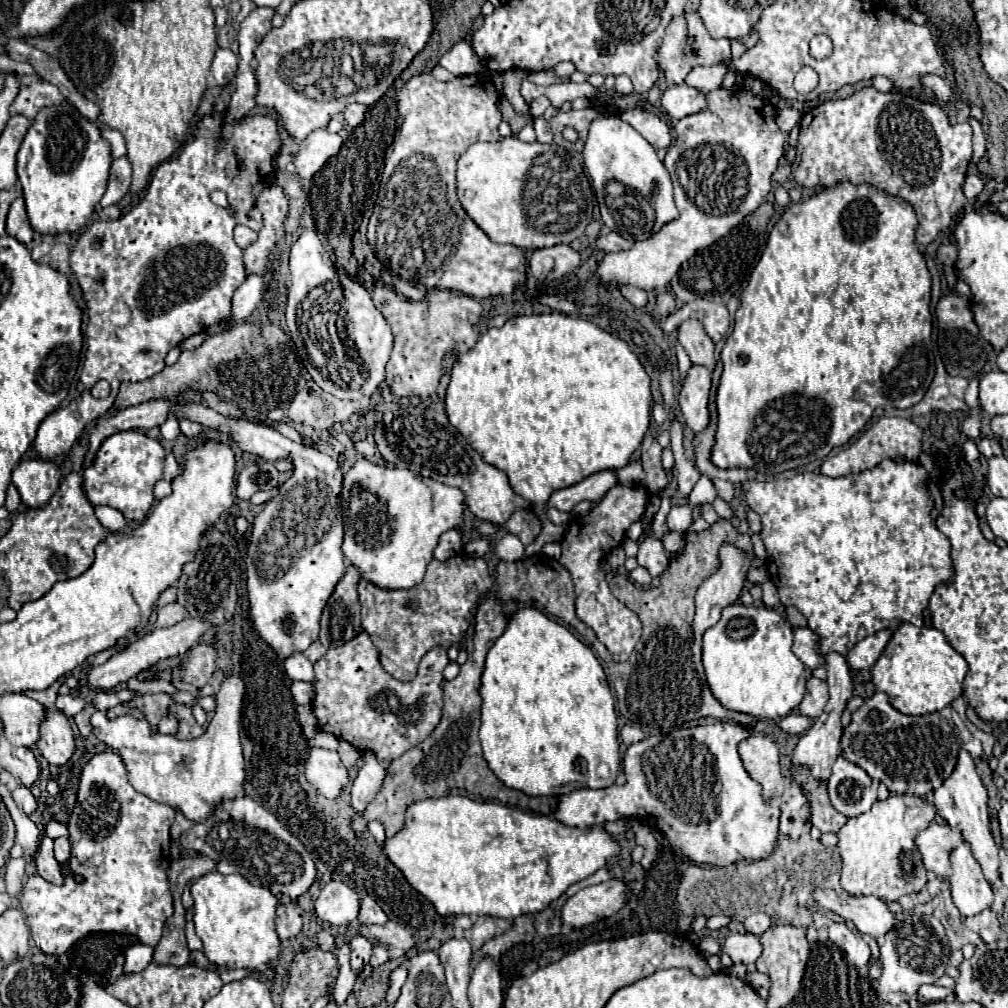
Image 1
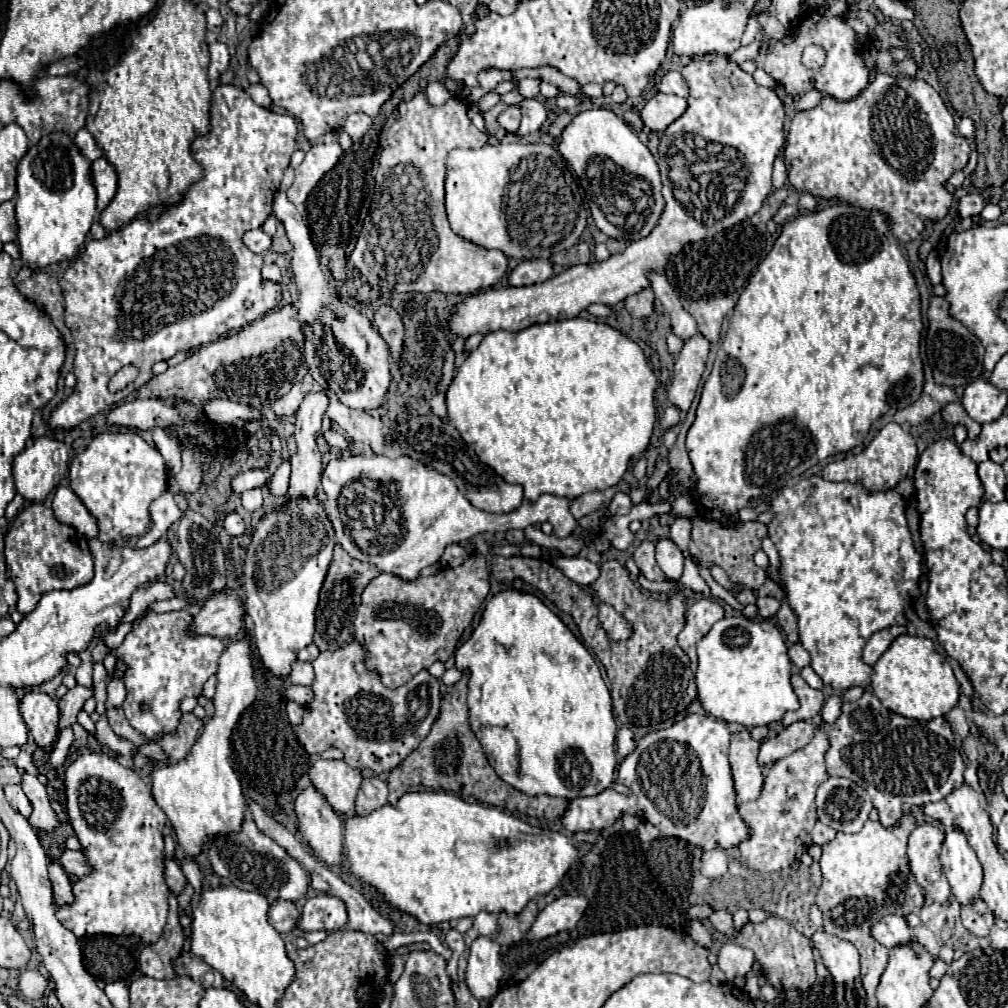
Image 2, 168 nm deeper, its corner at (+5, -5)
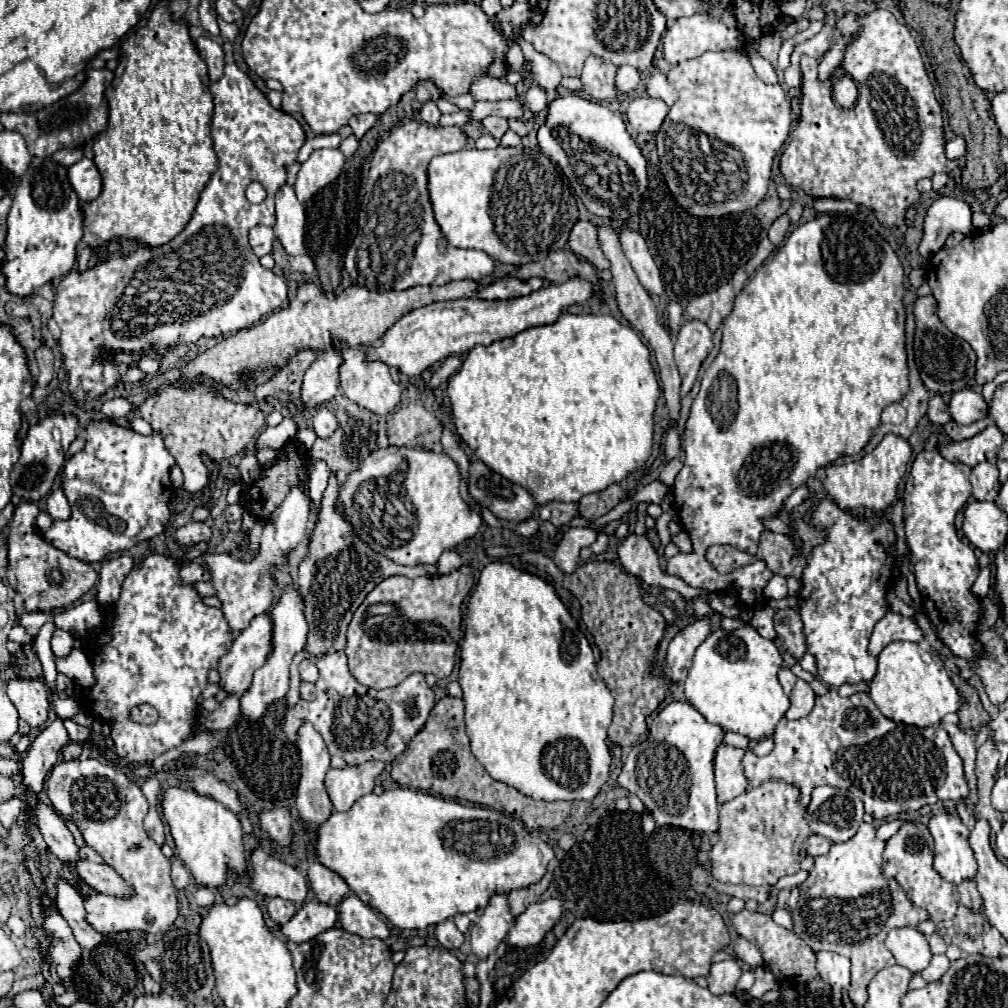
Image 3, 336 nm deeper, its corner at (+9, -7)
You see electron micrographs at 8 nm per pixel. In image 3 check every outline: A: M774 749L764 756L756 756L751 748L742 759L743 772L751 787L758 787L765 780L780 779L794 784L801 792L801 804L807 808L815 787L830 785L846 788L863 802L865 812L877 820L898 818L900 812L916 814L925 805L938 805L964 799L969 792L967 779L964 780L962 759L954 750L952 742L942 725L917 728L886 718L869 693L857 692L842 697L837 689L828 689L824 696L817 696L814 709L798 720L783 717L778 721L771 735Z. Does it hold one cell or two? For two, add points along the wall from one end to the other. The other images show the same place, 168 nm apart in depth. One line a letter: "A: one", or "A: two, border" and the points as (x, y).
A: one

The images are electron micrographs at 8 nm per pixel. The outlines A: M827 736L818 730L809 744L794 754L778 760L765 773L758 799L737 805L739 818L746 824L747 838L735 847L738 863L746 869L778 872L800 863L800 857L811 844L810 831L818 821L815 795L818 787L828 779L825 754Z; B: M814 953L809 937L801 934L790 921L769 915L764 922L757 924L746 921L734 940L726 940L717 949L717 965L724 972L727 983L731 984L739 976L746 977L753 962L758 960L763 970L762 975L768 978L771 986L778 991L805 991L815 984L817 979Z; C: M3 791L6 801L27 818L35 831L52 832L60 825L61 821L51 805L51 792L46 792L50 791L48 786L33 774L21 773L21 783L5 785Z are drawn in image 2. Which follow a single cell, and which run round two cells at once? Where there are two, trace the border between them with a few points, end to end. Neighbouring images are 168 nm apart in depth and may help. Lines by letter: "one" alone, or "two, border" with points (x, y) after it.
A: one
B: two, border (734, 939), (739, 945), (749, 948), (753, 952), (755, 959)
C: two, border (20, 784), (21, 790), (31, 806), (27, 819)

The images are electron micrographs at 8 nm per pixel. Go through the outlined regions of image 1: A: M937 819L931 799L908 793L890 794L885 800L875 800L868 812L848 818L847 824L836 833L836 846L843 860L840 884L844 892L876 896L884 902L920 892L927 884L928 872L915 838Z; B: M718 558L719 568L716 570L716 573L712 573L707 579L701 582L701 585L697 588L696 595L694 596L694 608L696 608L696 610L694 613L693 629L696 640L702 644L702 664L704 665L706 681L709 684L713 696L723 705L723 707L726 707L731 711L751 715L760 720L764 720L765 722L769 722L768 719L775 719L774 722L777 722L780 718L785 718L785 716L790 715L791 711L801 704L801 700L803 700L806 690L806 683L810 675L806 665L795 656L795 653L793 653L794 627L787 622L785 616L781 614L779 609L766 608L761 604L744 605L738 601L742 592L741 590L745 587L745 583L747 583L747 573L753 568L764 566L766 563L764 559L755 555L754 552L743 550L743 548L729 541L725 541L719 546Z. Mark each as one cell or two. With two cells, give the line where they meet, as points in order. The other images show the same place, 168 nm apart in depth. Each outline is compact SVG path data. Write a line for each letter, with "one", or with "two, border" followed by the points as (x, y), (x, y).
A: one
B: two, border (738, 601), (731, 602), (720, 612), (718, 620), (702, 634), (701, 641)

